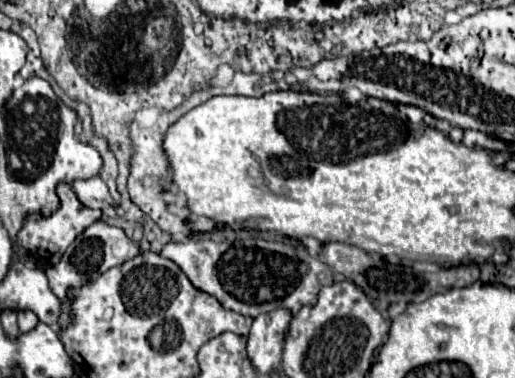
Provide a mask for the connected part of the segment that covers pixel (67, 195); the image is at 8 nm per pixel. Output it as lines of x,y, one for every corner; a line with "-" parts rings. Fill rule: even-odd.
60,184
60,186
58,186
58,196
60,196
60,210
56,210
50,218
42,218
42,216
38,216
38,214
36,214
36,216
30,216
30,218
24,222
24,226
22,226
20,234
18,234
18,244
20,244
24,250
28,250
28,252
34,256
34,260
38,260
40,264
46,264
46,266
58,264
58,260
60,260
60,256
64,254
66,246
68,246
80,232
84,232
92,222
96,222
96,220
102,218
102,212
84,206
68,184

